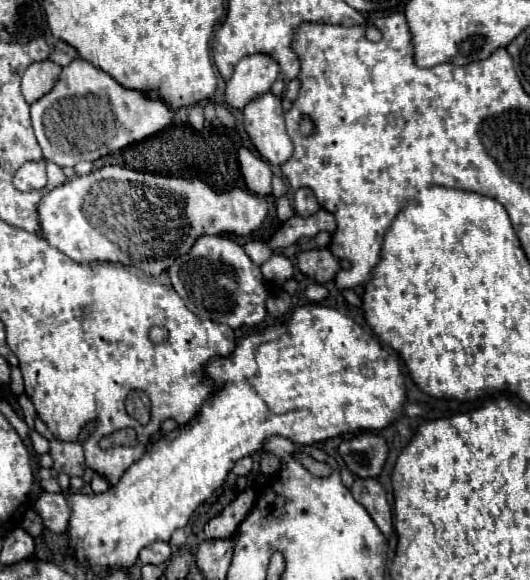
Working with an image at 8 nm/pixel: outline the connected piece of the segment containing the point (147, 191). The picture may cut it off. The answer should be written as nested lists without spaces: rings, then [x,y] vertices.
[[[108,165],[94,169],[90,175],[78,175],[72,181],[48,191],[38,203],[38,219],[42,237],[76,263],[92,261],[114,261],[122,265],[140,267],[144,273],[160,275],[172,261],[190,251],[192,243],[200,235],[250,235],[258,229],[266,217],[266,199],[252,195],[250,191],[232,189],[216,193],[198,179],[182,177],[160,177],[152,173],[140,173],[120,165]]]

